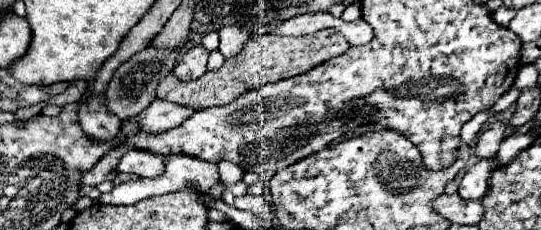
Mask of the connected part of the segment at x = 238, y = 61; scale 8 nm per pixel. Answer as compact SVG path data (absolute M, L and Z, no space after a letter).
M322 29L312 35L304 35L304 37L256 35L246 41L246 45L242 47L242 51L238 55L226 59L220 69L208 71L200 79L182 81L180 77L176 77L170 71L160 81L160 85L156 89L156 97L172 101L182 107L190 107L194 111L204 109L204 107L214 107L214 105L228 105L230 101L234 101L236 97L240 97L242 93L246 93L250 89L256 89L256 87L262 87L268 83L276 83L286 77L300 75L300 73L312 69L314 65L320 65L336 55L346 53L348 49L350 49L350 43L336 29Z

